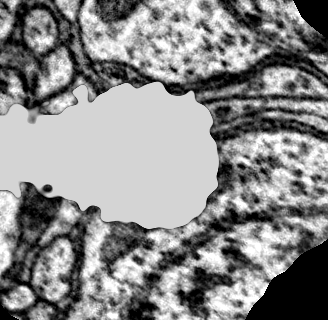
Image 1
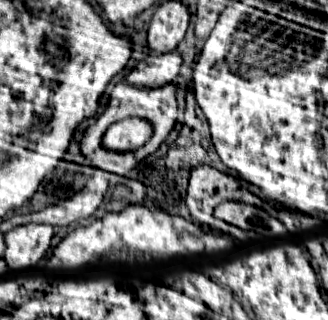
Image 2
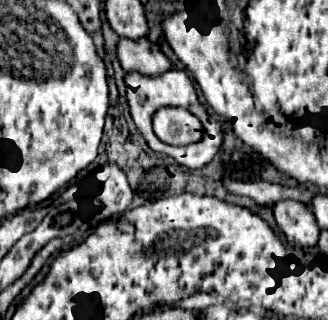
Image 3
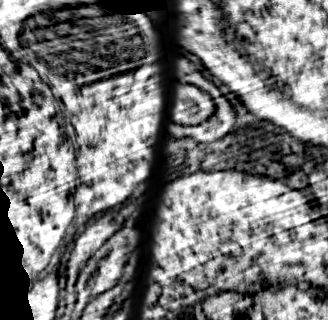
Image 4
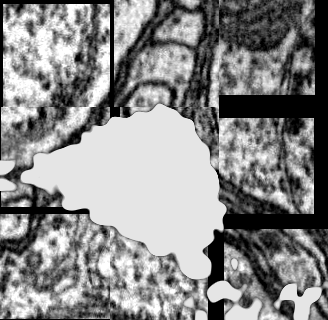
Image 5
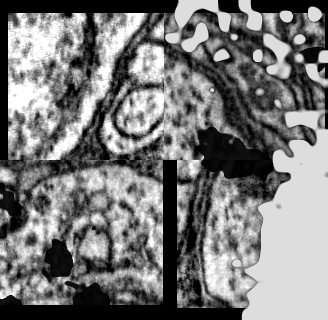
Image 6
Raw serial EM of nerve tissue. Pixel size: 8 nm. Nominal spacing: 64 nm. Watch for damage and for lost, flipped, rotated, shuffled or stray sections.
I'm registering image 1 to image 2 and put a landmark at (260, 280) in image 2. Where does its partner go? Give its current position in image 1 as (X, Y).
(299, 186)

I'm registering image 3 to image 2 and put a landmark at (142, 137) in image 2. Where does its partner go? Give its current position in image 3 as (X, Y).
(169, 134)

